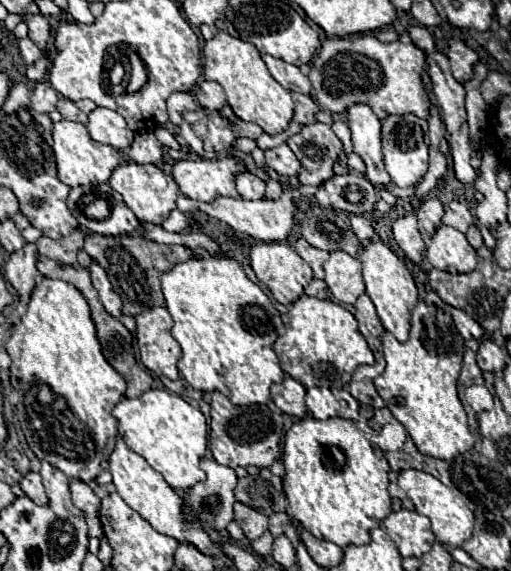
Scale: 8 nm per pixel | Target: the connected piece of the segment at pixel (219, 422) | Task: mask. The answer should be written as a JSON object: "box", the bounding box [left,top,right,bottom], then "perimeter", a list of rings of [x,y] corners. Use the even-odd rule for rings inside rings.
{"box":[210,392,282,468],"perimeter":[[[212,392],[210,402],[210,450],[214,460],[222,466],[258,466],[266,468],[272,466],[280,456],[280,438],[282,438],[282,424],[276,420],[274,412],[268,406],[234,406],[224,394]]]}

